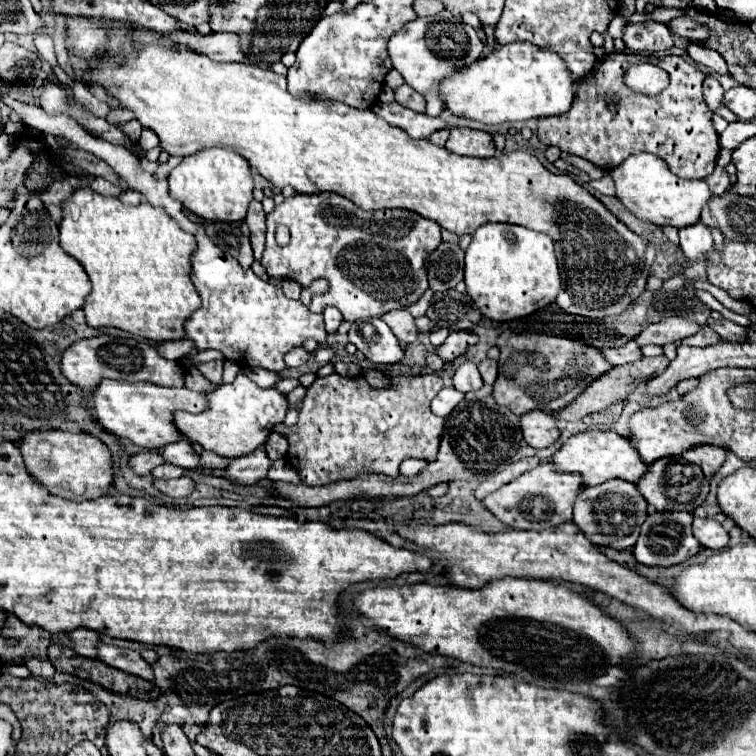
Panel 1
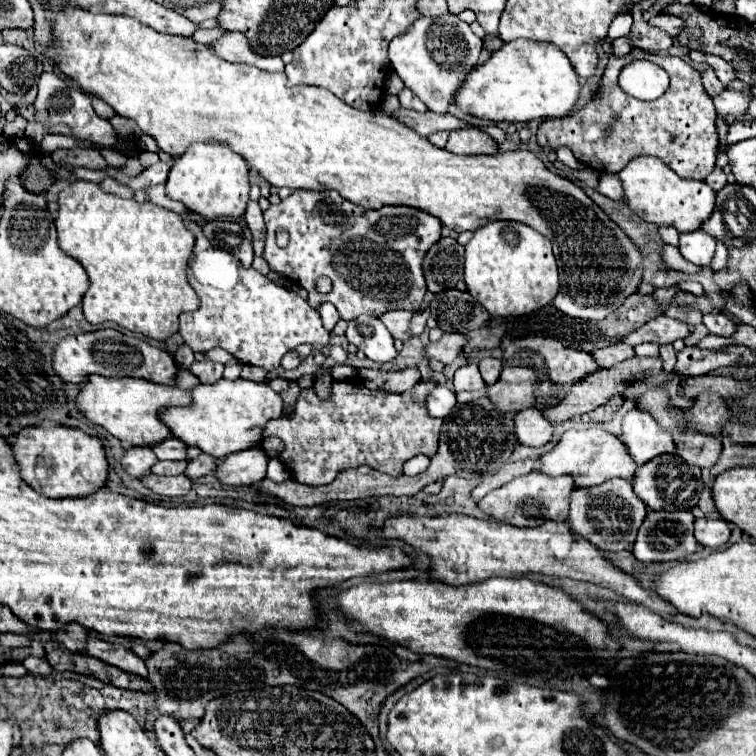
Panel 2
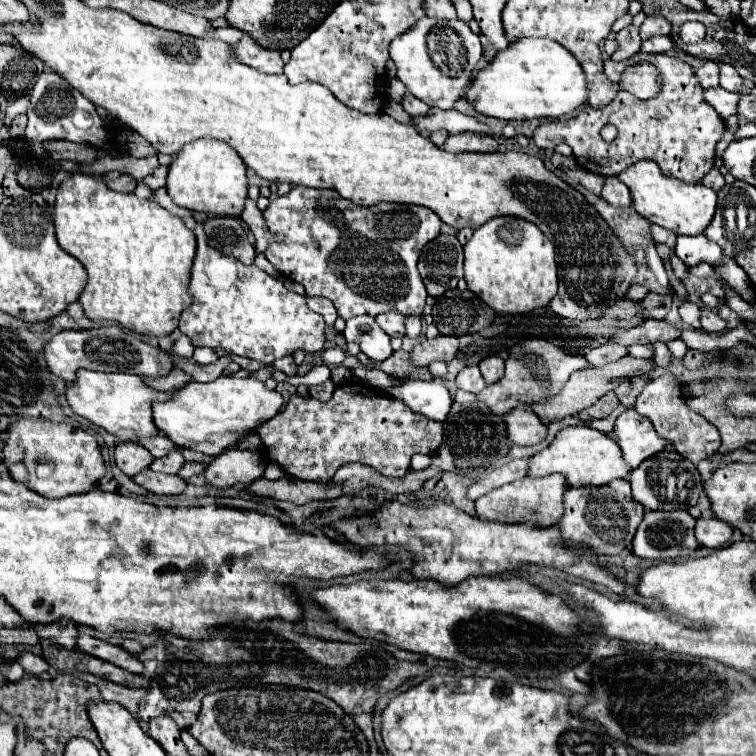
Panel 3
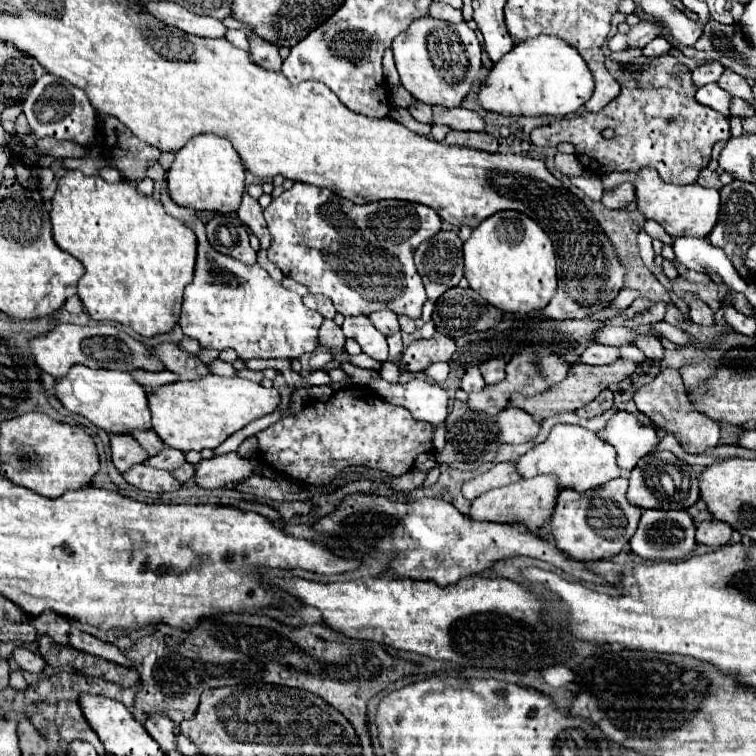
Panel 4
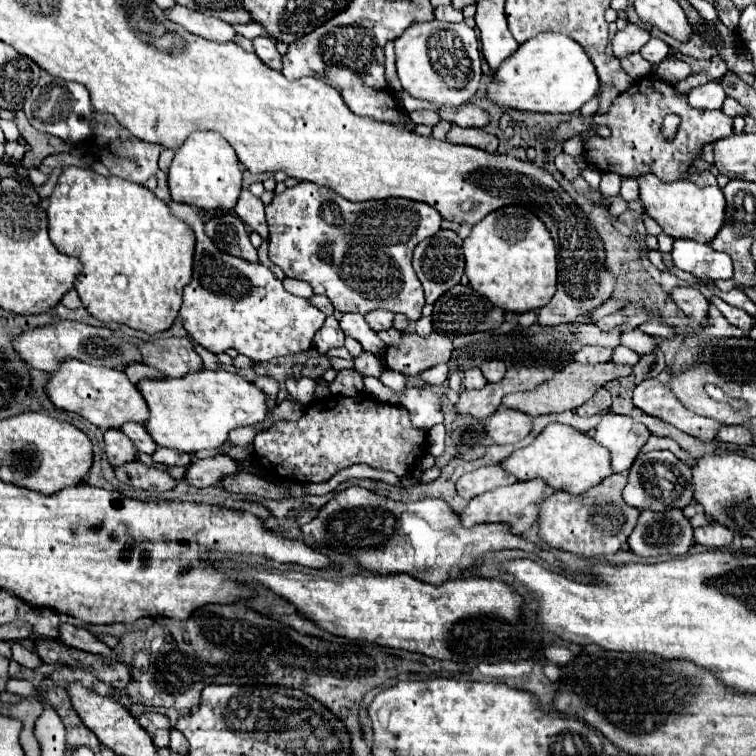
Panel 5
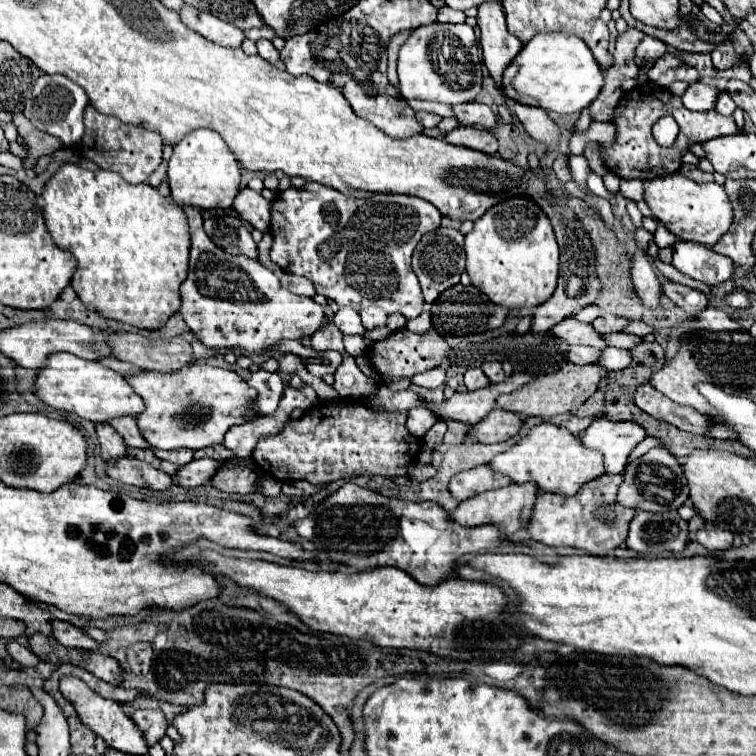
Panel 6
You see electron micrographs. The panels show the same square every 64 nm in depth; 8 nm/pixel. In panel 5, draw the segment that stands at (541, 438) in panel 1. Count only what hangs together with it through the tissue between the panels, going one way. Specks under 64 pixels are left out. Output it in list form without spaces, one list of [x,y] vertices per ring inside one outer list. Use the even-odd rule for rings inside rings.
[[[500,406],[488,418],[486,432],[496,444],[516,444],[532,432],[532,418],[524,412]]]

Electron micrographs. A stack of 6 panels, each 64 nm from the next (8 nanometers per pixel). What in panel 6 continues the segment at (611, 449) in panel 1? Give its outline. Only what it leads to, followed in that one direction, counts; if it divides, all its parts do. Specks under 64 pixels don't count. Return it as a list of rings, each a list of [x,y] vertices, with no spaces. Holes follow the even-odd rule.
[[[544,422],[540,426],[534,426],[528,436],[524,436],[522,442],[512,446],[508,452],[498,454],[490,462],[490,466],[496,472],[510,476],[516,484],[536,482],[546,492],[574,496],[588,480],[596,480],[604,474],[604,456],[600,456],[600,452],[596,450],[584,448],[584,444],[580,444],[580,438],[566,428]]]

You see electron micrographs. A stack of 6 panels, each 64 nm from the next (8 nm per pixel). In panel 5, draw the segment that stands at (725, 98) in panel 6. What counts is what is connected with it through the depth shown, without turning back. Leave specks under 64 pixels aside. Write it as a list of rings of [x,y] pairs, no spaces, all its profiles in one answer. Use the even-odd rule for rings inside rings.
[[[726,98],[724,106],[722,106],[722,112],[728,114],[728,116],[732,116],[732,118],[734,116],[746,116],[748,114],[748,110],[744,106],[740,106],[740,102],[734,100],[734,98]]]

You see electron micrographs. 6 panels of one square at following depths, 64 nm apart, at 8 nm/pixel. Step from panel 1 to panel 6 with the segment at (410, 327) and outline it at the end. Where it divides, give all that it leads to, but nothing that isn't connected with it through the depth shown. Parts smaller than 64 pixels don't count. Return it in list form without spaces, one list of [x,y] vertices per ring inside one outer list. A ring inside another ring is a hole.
[[[374,306],[362,310],[360,316],[362,316],[362,324],[364,324],[368,330],[378,328],[378,326],[386,326],[386,320],[388,320],[388,314],[386,314],[384,310],[380,310],[380,308],[374,308]]]

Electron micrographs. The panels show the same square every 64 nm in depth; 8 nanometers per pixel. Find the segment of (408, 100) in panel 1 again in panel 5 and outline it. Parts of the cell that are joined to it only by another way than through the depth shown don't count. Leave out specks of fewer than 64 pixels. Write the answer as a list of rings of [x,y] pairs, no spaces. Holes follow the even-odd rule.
[[[414,110],[410,112],[410,118],[414,124],[424,124],[424,126],[436,126],[440,122],[438,114],[434,110]]]

